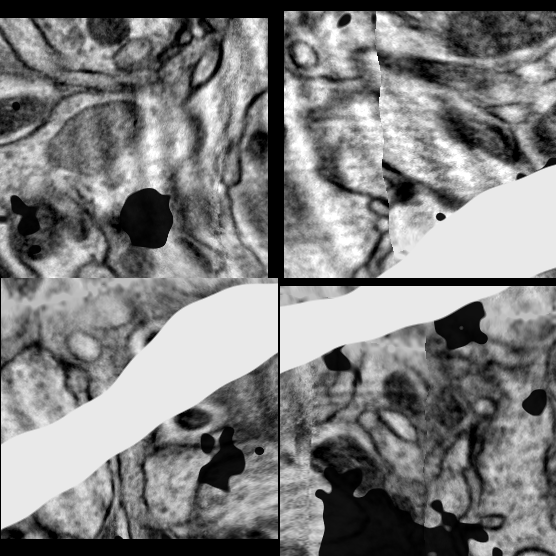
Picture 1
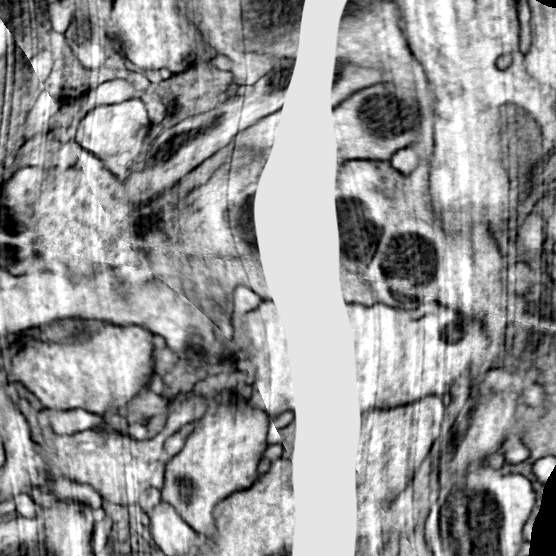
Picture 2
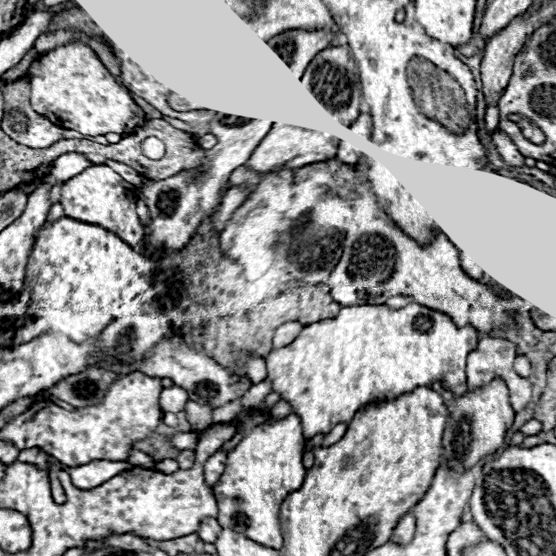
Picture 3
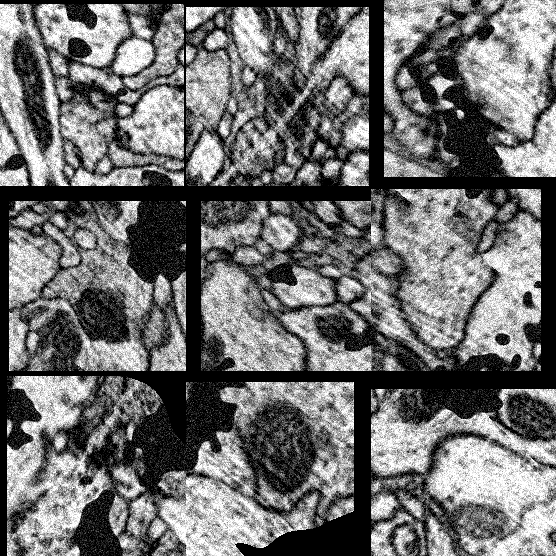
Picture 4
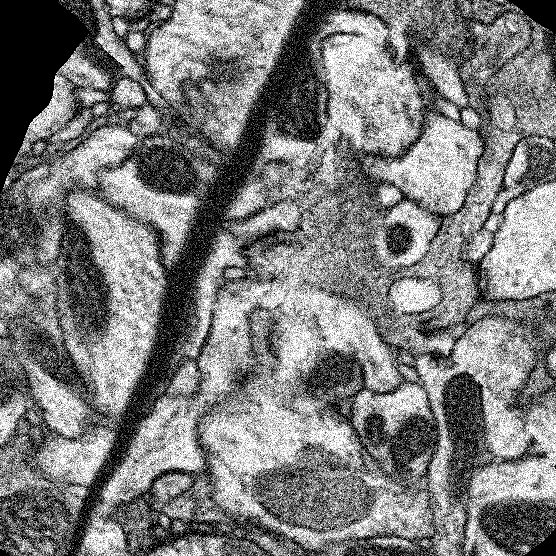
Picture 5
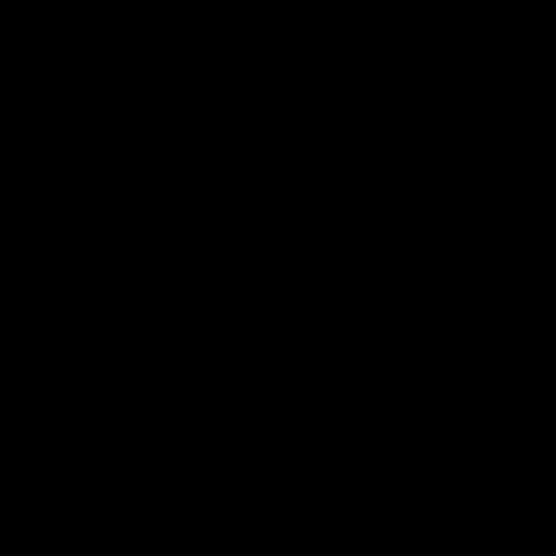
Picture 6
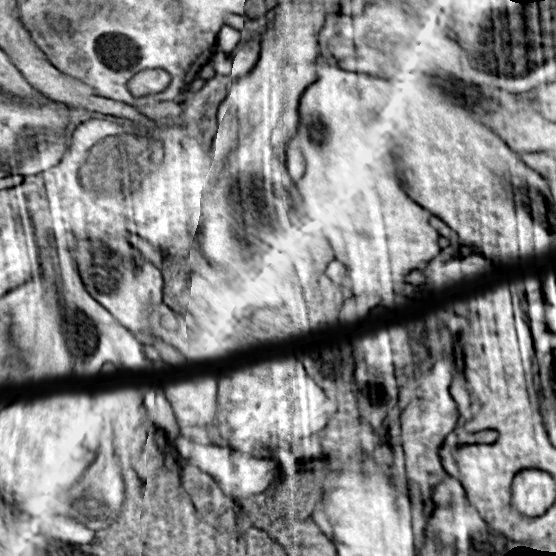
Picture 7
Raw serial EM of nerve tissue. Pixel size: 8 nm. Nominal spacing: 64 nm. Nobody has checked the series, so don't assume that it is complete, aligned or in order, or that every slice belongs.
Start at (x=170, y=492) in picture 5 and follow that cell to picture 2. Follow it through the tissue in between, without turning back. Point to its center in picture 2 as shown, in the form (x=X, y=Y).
(x=517, y=279)

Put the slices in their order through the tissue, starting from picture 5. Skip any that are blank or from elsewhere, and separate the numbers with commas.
5, 1, 7, 3, 2, 4

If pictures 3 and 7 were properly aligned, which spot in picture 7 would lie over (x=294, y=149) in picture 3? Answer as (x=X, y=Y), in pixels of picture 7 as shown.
(x=144, y=301)

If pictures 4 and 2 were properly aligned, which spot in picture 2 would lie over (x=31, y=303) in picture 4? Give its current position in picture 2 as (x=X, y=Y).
(x=393, y=306)

